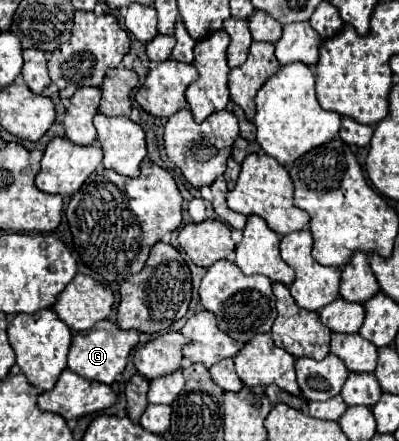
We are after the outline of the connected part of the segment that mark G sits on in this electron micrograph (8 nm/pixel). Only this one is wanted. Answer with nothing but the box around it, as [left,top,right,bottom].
[67,319,139,385]

